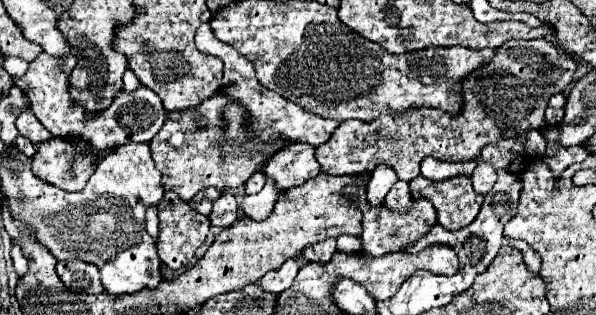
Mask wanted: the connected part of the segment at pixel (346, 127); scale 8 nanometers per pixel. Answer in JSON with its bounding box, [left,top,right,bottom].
[316,38,576,182]

